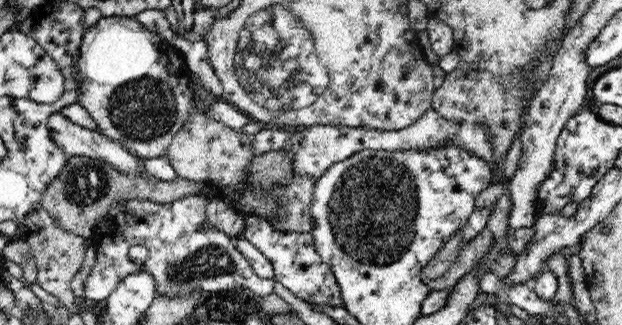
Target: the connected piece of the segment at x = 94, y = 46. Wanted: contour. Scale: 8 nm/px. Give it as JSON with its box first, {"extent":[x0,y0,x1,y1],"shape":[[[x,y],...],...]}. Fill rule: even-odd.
{"extent":[77,17,191,159],"shape":[[[104,17],[86,28],[77,61],[81,88],[77,101],[98,124],[98,131],[122,144],[130,155],[143,159],[166,156],[172,137],[190,117],[191,71],[182,54],[166,39],[148,31],[134,18]]]}

